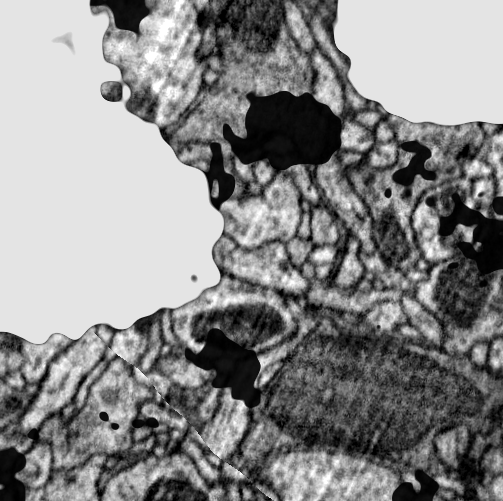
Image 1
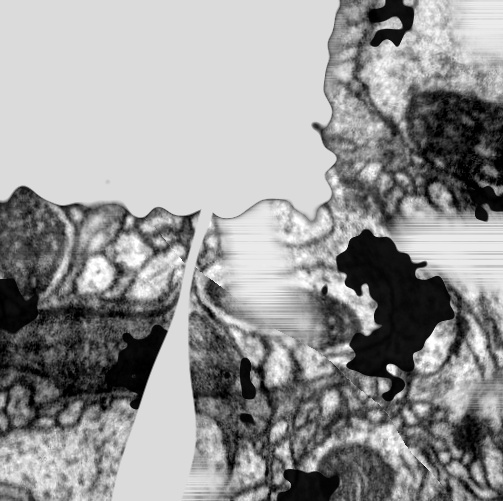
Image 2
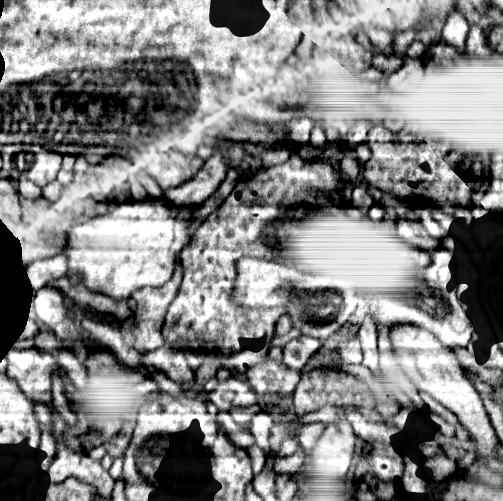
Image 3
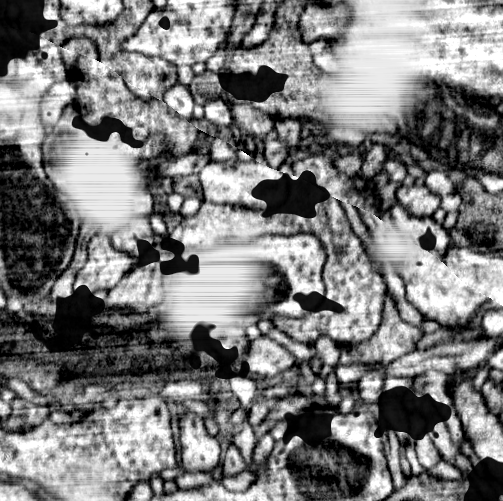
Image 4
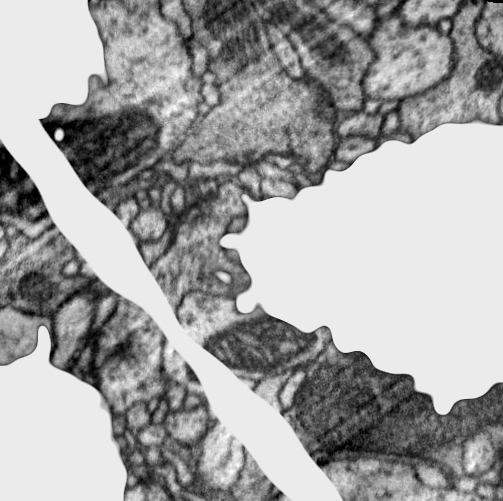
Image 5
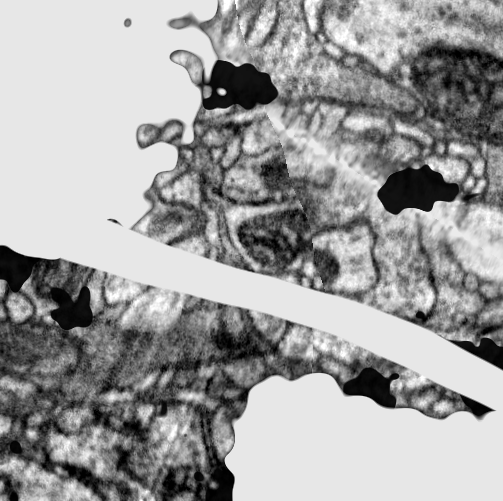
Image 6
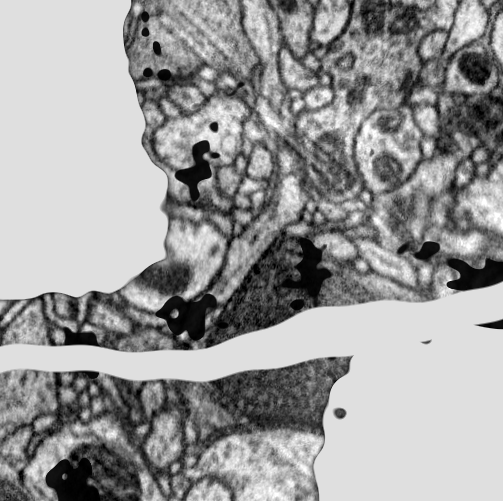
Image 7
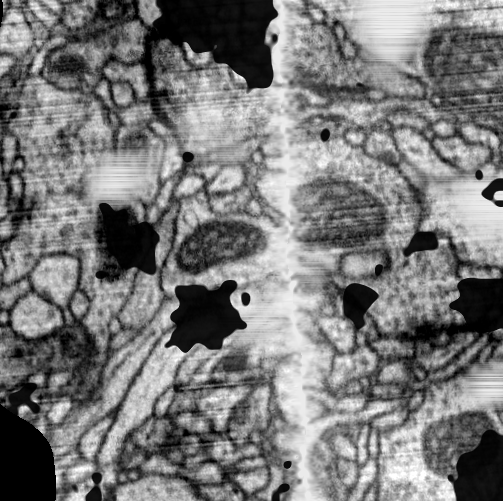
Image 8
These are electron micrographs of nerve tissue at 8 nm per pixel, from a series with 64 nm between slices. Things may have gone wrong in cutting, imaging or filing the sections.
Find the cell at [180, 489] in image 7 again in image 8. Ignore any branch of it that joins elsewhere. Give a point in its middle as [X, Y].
[347, 471]

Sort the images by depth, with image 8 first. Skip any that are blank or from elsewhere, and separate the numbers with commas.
8, 3, 6, 4, 2, 5, 1, 7

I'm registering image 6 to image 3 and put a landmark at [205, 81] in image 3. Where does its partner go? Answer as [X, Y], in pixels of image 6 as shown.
[406, 65]

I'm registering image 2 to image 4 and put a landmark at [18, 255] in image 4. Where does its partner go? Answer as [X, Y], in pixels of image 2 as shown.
[11, 266]

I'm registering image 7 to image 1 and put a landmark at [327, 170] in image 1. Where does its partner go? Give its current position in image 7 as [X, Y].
[263, 104]

